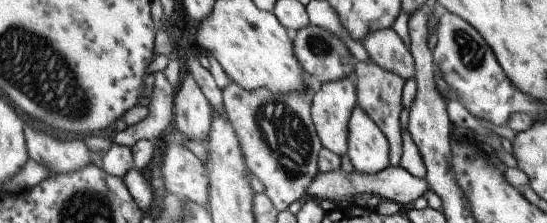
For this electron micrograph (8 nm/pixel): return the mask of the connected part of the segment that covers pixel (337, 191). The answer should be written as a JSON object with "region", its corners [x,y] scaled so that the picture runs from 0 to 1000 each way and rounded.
{"region":[[[711,735],[706,753],[698,753],[695,771],[687,771],[687,780],[662,780],[662,771],[651,771],[651,762],[631,776],[618,753],[618,762],[607,762],[607,771],[585,771],[585,762],[578,762],[570,789],[574,798],[559,834],[556,879],[603,901],[612,928],[640,919],[644,915],[644,879],[665,865],[687,870],[706,901],[726,906],[729,919],[750,915],[750,906],[755,910],[766,879],[773,883],[786,848],[777,798],[759,798],[729,735]]]}

